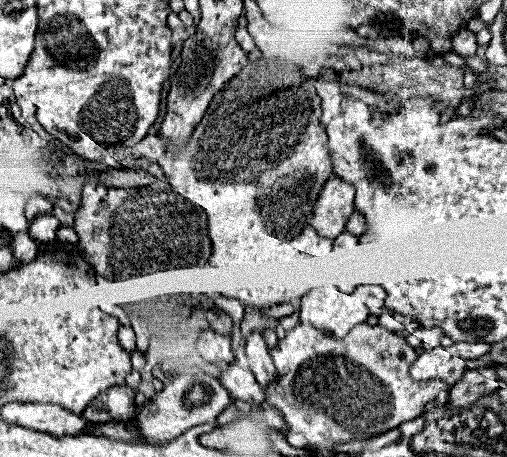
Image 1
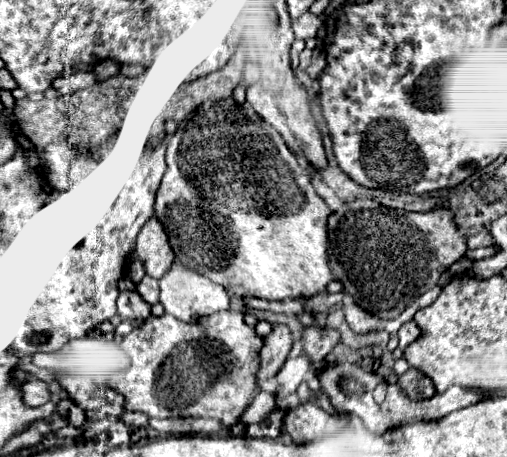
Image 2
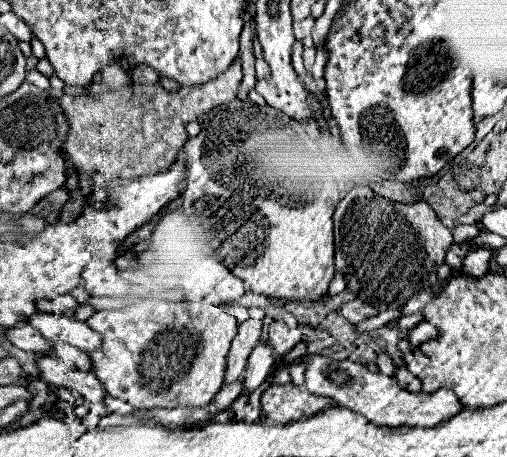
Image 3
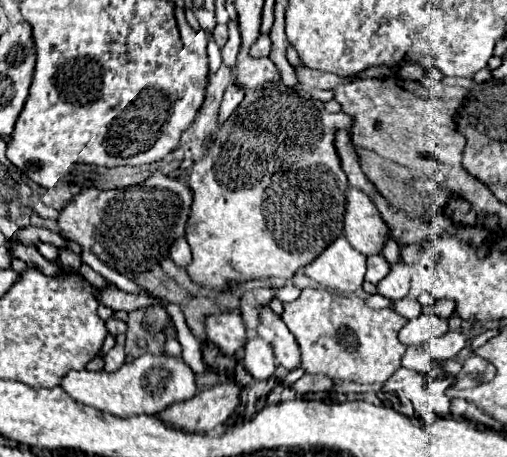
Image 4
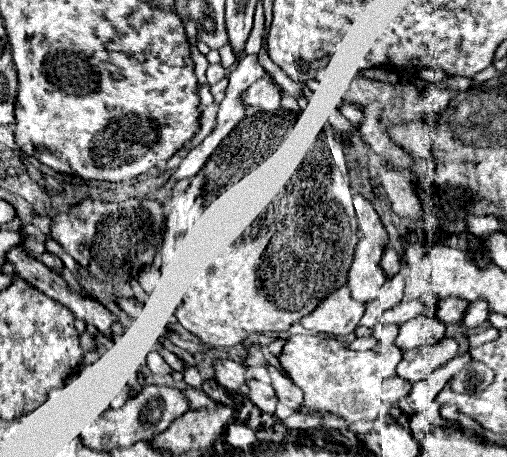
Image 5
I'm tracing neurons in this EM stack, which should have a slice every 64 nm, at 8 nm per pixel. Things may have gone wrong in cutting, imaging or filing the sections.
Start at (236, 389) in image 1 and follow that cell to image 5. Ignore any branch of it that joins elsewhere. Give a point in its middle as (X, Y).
(260, 393)

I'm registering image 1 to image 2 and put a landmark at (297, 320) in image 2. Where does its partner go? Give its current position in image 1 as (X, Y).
(242, 332)

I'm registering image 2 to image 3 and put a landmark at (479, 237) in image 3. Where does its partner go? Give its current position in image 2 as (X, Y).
(496, 246)

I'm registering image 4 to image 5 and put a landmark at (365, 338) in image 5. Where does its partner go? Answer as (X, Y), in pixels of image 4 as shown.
(369, 297)

